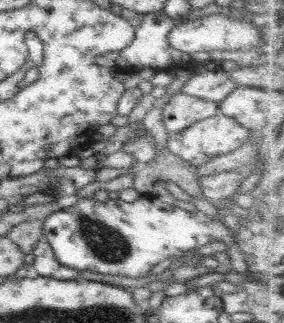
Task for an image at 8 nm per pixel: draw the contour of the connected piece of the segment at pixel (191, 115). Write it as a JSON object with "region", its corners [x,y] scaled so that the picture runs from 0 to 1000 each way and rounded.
{"region":[[[637,285],[592,310],[570,359],[585,402],[602,415],[634,409],[687,378],[750,362],[771,347],[764,319]]]}

